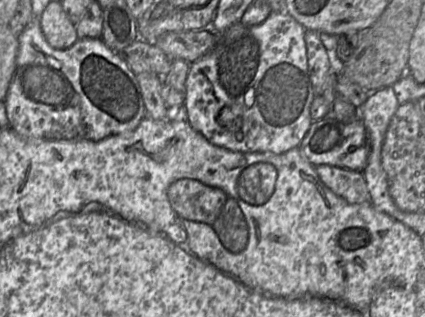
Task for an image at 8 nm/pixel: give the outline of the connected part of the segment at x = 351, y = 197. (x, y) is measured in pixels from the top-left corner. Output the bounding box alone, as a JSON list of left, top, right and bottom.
[315,164,371,203]

